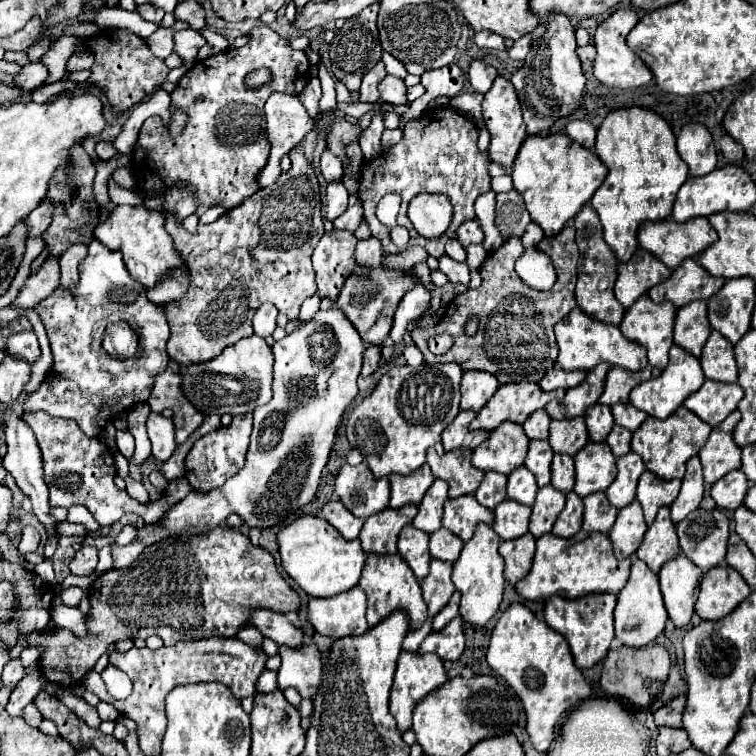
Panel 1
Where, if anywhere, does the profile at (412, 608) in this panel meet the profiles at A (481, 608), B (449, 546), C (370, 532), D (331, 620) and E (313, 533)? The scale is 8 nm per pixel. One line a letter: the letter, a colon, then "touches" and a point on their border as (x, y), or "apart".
A: apart
B: apart
C: touches (381, 555)
D: touches (366, 604)
E: touches (361, 570)

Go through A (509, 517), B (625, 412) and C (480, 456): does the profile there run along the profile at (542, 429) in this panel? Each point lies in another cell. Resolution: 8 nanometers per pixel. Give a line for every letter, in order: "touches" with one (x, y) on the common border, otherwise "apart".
A: apart
B: apart
C: touches (525, 433)

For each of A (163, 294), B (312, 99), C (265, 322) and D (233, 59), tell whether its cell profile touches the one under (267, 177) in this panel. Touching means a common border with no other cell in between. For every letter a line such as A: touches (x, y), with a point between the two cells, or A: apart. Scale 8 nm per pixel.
A: apart
B: touches (306, 109)
C: apart
D: touches (267, 158)

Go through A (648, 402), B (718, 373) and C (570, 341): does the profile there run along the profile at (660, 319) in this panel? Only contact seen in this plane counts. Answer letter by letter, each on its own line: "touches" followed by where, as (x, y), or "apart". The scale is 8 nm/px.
A: touches (667, 356)
B: apart
C: touches (635, 341)

